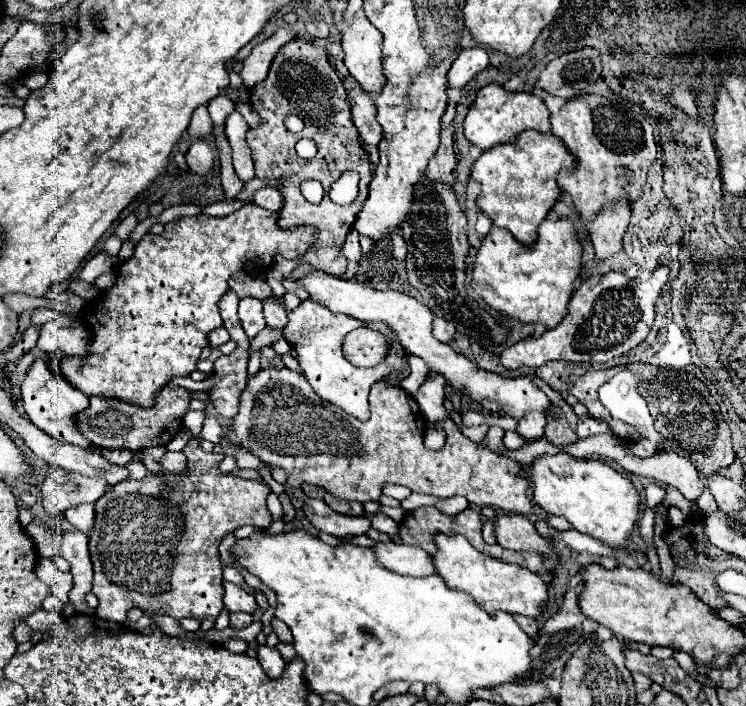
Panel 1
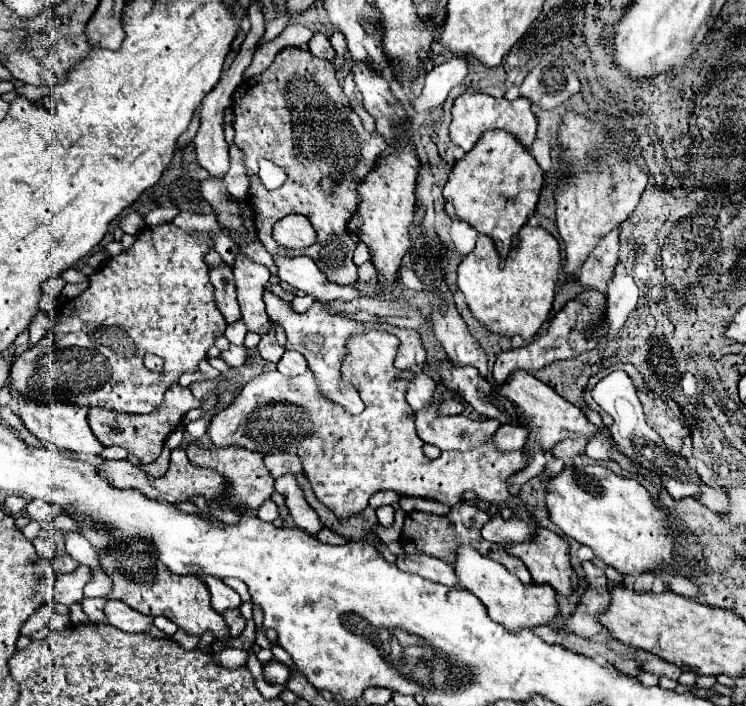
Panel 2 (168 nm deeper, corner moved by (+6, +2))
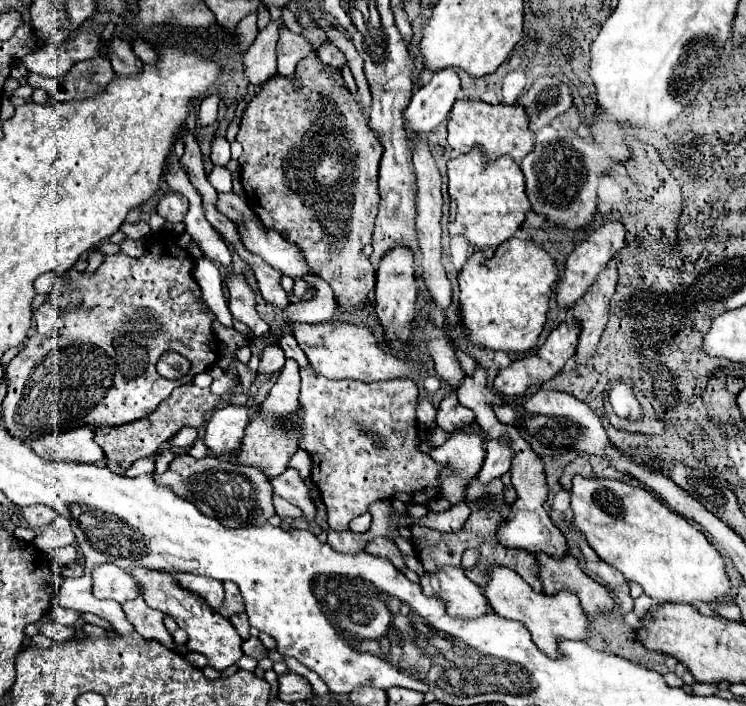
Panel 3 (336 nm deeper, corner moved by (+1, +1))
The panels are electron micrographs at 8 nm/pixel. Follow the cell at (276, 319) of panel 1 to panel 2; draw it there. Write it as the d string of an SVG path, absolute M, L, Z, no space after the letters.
M270 321L270 329L268 329L266 333L262 333L258 351L260 351L262 359L272 361L272 363L278 363L278 359L282 357L284 347L280 347L280 345L276 343L276 323L274 323L274 321Z

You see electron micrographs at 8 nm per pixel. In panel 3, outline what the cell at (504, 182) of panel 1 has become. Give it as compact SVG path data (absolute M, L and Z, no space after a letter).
M473 148L469 154L461 154L447 162L447 178L451 198L449 234L465 236L485 254L485 258L491 258L503 240L515 236L525 220L525 214L531 210L525 194L523 172L519 172L519 166L511 160L511 156L503 156L489 164L481 148Z

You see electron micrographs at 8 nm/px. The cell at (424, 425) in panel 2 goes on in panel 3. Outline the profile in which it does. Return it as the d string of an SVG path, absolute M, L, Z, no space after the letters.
M467 428L467 430L459 430L459 432L451 432L449 440L441 446L441 448L433 448L429 452L429 456L443 464L443 470L439 472L439 498L449 500L451 504L459 504L467 500L467 484L477 476L481 464L483 464L483 438L481 432Z

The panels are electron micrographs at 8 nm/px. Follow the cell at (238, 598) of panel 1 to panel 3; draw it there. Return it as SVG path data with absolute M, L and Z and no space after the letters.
M173 574L175 584L179 584L181 588L201 596L203 600L207 600L207 604L217 610L219 604L223 602L223 584L219 580L211 580L207 576L193 576L193 574Z

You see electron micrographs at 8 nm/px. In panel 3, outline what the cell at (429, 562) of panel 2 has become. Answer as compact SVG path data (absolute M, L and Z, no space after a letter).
M441 568L439 572L425 574L421 576L421 588L425 596L441 598L449 616L479 618L491 610L483 590L461 568Z

